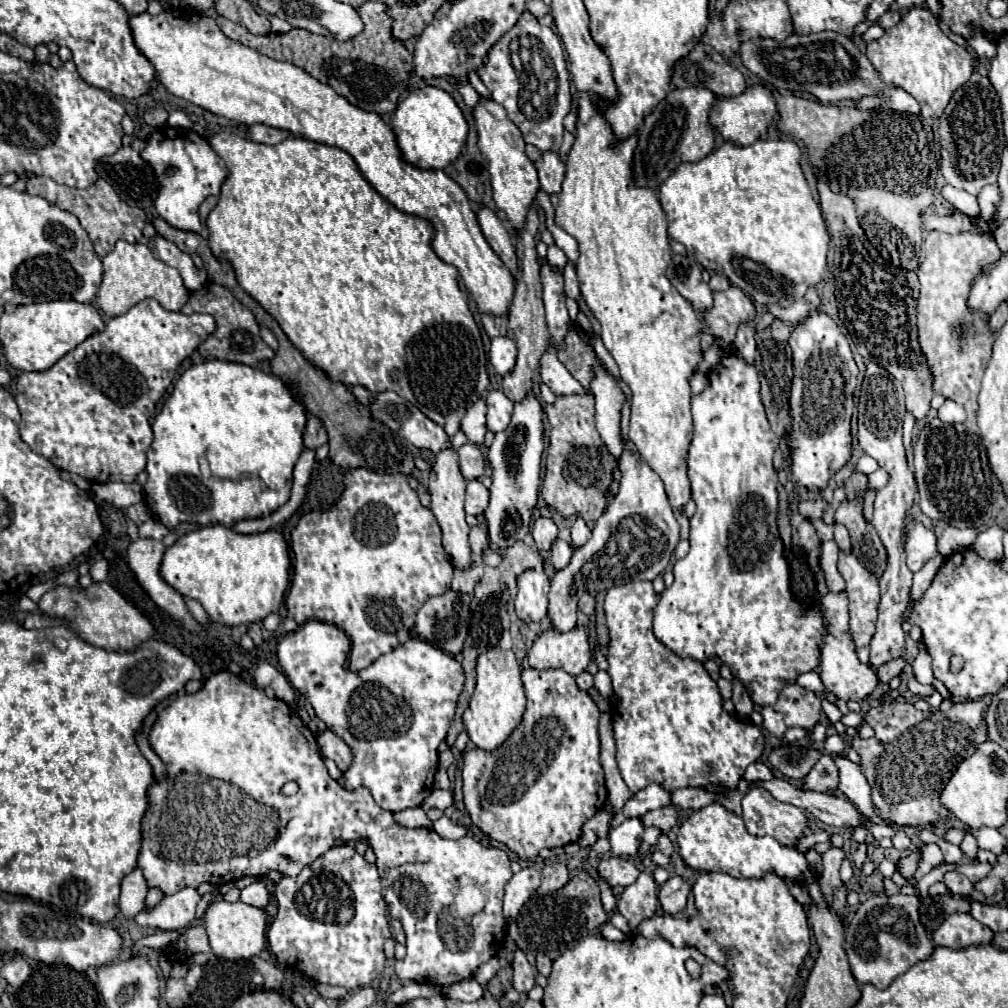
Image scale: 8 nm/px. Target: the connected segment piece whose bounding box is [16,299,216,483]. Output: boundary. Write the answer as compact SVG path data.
M144 299L138 305L134 305L126 315L114 317L108 321L106 329L100 333L90 335L86 341L82 341L76 349L72 349L70 353L66 353L56 365L52 365L48 371L42 373L22 373L16 381L16 403L20 407L22 413L22 421L20 421L20 439L38 455L46 457L50 463L54 463L58 469L70 471L70 473L78 473L84 479L92 481L92 483L108 483L108 481L122 481L122 483L134 483L136 475L146 467L146 451L152 443L152 427L150 427L150 415L156 411L156 403L162 399L162 395L166 393L168 385L174 381L174 375L180 367L180 363L216 329L216 321L212 319L212 315L184 315L184 313L168 313L160 307L158 301L154 299Z

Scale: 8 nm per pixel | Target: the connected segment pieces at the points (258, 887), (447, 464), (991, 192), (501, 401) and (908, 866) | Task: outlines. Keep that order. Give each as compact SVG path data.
M256 881L256 883L250 883L248 887L244 887L242 897L240 897L240 901L250 903L254 907L266 907L268 899L270 899L270 893L262 881Z
M446 449L446 451L440 451L436 455L436 463L432 467L432 473L430 473L430 495L432 495L432 513L442 529L442 545L444 545L444 551L450 555L450 561L456 569L468 569L472 565L472 551L470 551L470 545L468 545L468 523L464 521L464 491L466 491L466 479L462 477L460 473L460 467L458 467L458 457L454 453L454 449Z
M998 183L986 185L986 187L980 191L978 203L980 203L980 209L982 209L982 217L984 217L984 219L990 219L990 217L992 217L992 213L994 213L996 207L998 207L998 201L1000 201Z
M492 389L486 397L486 405L488 405L488 415L486 415L488 429L494 433L504 431L510 423L514 403L500 389Z
M910 851L896 861L896 869L902 873L904 879L912 879L920 861L922 861L922 853L920 851Z

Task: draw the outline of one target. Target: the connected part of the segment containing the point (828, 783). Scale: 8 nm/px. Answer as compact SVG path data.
M822 755L812 771L804 777L802 787L812 787L812 791L834 791L838 787L838 771L830 755Z

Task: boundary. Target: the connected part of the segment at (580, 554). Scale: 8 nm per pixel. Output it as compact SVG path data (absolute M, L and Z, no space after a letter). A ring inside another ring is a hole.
M624 449L620 457L620 491L612 503L608 503L604 515L596 521L592 537L586 545L574 551L566 569L552 577L550 589L550 623L560 631L576 627L576 603L578 593L598 593L630 581L652 581L660 575L678 545L680 525L672 513L668 497L664 493L662 479L640 459L640 455Z

